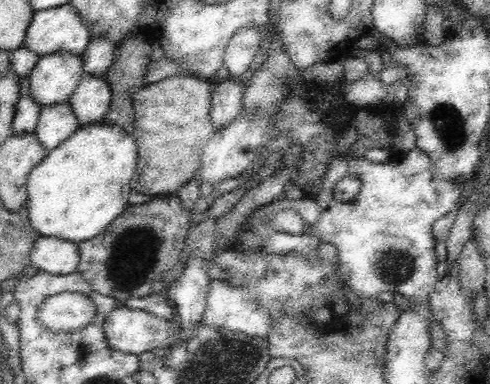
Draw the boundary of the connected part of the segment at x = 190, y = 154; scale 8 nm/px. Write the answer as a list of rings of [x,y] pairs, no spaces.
[[[178,73],[131,96],[136,111],[132,137],[138,145],[138,169],[132,187],[138,193],[148,193],[152,197],[176,194],[198,173],[200,149],[215,132],[210,123],[212,95],[213,87],[208,80],[192,73]]]

